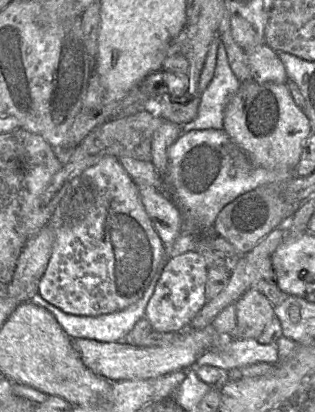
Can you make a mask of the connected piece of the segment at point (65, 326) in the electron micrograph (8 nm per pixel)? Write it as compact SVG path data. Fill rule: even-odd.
M164 266L161 271L154 277L142 298L136 303L130 305L124 310L117 311L110 314L98 315L98 316L76 316L65 313L64 311L58 309L48 301L46 301L42 296L38 293L31 299L30 302L41 306L48 310L60 324L65 333L72 339L89 339L95 340L102 343L117 343L123 341L126 336L132 331L134 326L138 321L145 317L146 307L153 296L156 285L160 276L163 272Z

